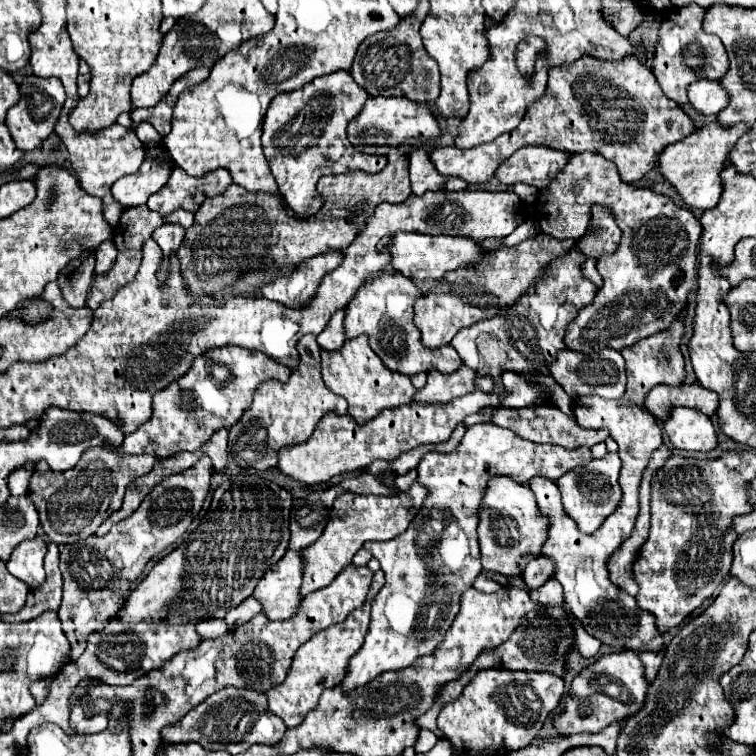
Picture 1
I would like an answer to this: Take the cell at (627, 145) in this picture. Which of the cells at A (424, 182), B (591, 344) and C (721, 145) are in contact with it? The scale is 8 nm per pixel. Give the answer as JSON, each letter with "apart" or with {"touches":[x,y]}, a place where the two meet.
{"A":{"touches":[434,166]},"B":{"touches":[609,160]},"C":{"touches":[670,144]}}

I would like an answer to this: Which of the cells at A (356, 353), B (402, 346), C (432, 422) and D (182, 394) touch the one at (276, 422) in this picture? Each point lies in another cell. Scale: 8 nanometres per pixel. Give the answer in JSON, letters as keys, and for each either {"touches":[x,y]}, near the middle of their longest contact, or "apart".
{"A":{"touches":[323,379]},"B":{"touches":[343,324]},"C":{"touches":[309,435]},"D":{"touches":[255,391]}}

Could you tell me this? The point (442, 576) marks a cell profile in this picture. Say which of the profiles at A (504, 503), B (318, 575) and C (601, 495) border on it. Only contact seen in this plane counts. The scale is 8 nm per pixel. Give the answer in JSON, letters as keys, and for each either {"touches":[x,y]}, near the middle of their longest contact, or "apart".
{"A":{"touches":[480,507]},"B":{"touches":[409,523]},"C":{"touches":[573,468]}}

